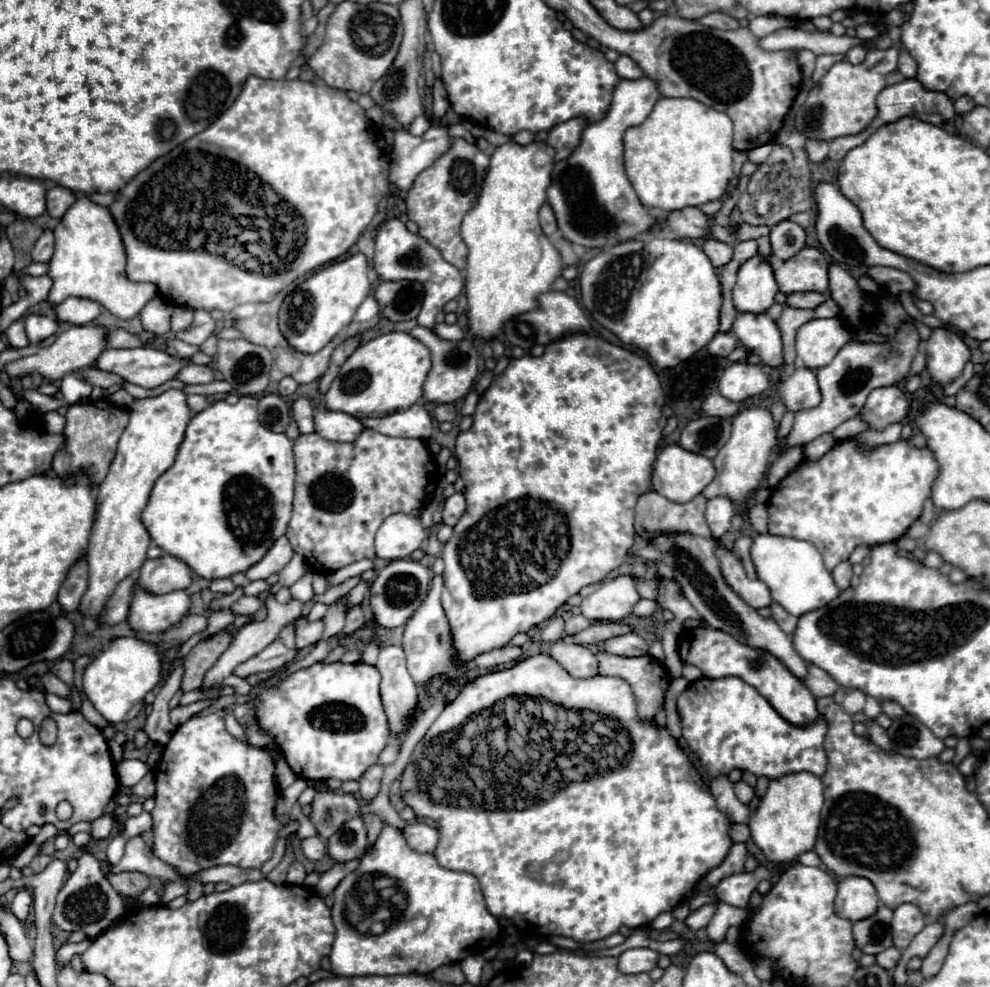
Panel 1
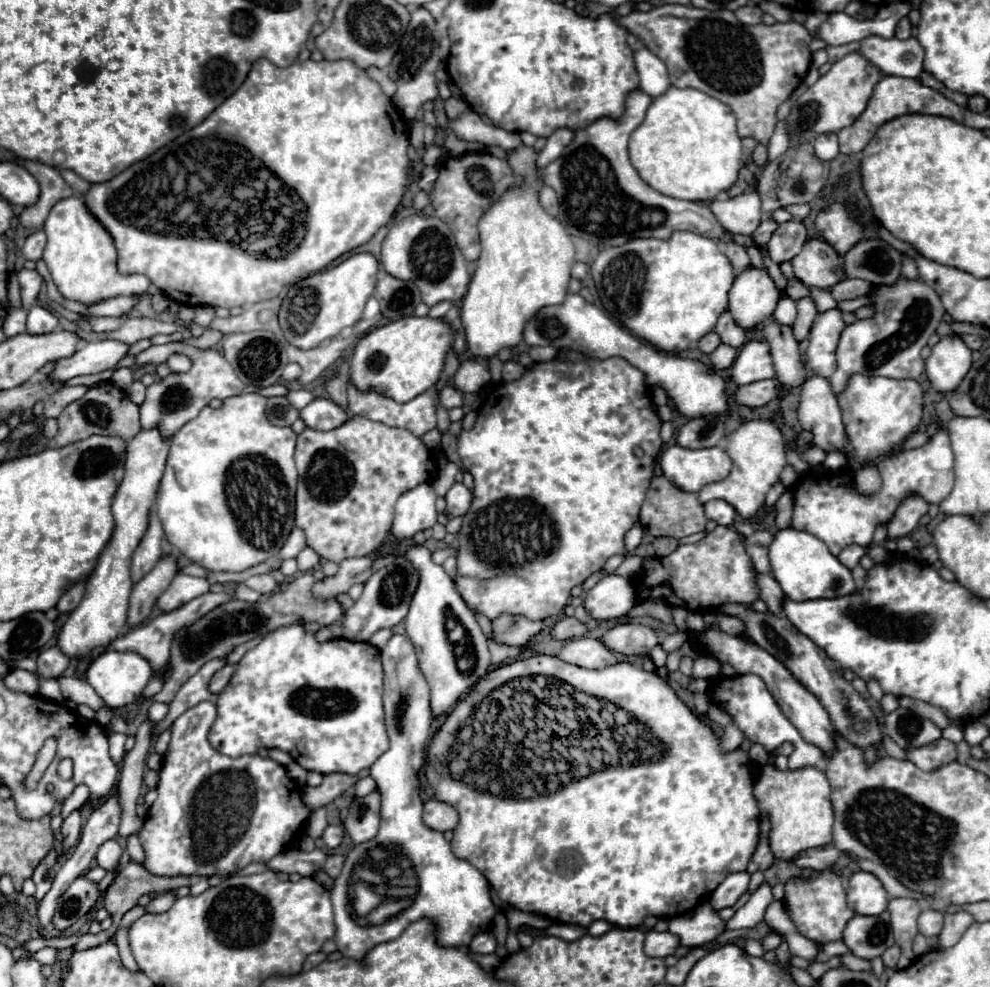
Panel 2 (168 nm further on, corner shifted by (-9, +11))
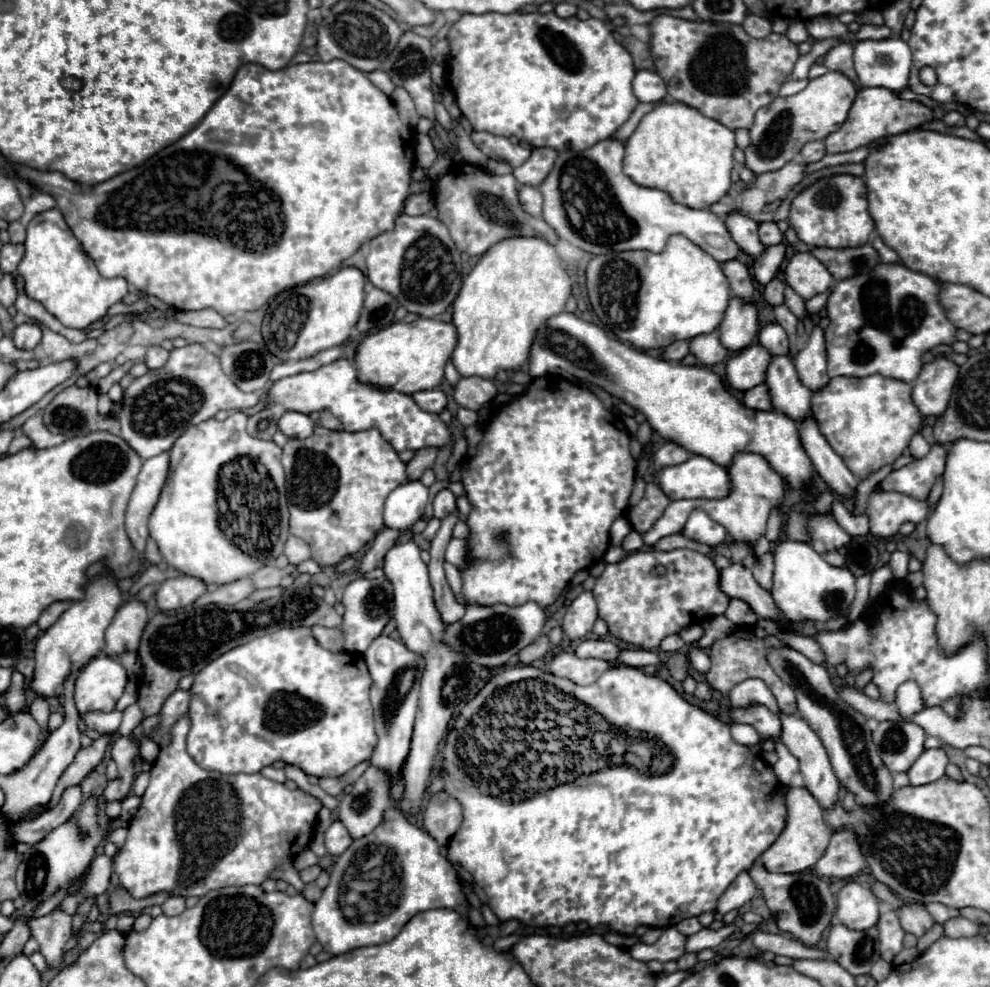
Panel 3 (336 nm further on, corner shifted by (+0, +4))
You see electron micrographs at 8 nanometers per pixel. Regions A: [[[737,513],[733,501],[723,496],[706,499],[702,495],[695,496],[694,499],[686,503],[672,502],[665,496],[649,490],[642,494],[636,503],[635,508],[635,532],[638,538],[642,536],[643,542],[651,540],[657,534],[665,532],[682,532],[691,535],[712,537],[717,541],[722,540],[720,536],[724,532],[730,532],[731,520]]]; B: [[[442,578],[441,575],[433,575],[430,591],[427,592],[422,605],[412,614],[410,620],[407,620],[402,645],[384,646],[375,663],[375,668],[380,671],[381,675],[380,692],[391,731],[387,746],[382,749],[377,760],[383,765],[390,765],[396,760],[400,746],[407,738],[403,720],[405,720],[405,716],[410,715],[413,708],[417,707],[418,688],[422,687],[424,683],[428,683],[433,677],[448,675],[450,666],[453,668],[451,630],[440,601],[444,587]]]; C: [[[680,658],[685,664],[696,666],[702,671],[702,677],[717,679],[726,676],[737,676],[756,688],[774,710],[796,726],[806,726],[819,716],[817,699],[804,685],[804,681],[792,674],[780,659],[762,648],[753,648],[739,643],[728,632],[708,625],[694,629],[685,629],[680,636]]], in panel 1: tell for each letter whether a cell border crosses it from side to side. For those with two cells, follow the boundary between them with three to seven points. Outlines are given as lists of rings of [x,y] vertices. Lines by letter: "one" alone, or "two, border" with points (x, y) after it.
A: two, border (708, 499), (704, 515), (711, 536)
B: two, border (402, 645), (406, 669), (419, 686)
C: one

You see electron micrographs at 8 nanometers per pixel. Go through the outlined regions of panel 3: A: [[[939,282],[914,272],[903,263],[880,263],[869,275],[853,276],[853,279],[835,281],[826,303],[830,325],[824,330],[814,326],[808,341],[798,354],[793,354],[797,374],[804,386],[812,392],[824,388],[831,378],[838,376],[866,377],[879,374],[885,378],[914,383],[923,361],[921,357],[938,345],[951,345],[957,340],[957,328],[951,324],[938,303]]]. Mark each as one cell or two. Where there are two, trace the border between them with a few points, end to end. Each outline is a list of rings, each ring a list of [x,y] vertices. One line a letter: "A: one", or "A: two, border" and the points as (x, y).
A: two, border (825, 330), (826, 372), (830, 379)

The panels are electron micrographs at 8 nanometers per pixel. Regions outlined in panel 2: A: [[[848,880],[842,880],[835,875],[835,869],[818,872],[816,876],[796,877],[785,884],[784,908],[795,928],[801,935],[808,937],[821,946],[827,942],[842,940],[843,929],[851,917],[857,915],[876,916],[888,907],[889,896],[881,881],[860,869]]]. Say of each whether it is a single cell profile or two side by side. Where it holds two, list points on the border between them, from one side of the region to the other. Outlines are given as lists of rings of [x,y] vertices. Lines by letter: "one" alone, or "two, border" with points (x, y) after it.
A: two, border (845, 881), (845, 901), (855, 913)

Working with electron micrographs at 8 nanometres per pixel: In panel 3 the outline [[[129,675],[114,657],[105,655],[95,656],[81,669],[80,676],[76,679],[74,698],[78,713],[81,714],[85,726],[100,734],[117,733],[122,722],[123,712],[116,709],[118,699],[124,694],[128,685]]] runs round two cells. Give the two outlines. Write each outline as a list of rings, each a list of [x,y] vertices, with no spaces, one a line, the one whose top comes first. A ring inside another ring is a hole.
[[[105,653],[95,656],[76,679],[74,698],[78,713],[112,712],[128,681],[128,672],[118,660]]]
[[[117,709],[112,712],[90,711],[81,714],[85,726],[100,734],[117,733],[122,722],[123,712]]]

